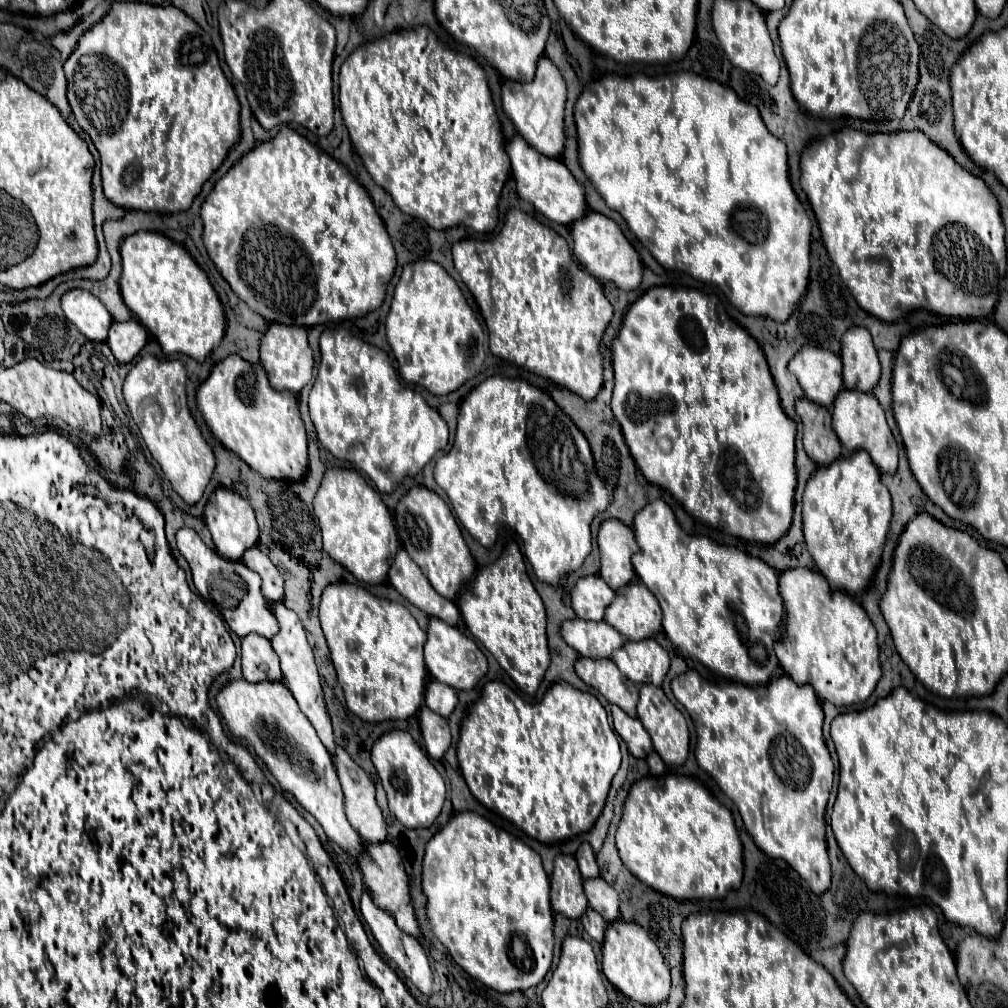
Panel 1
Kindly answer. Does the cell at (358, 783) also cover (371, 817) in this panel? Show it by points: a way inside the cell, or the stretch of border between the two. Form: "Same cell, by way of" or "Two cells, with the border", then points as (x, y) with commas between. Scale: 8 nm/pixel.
Same cell, by way of (368, 799)

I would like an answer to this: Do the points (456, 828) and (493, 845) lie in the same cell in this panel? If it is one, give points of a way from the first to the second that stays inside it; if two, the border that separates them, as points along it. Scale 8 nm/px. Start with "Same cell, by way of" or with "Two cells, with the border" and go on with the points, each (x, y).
Same cell, by way of (477, 846)

